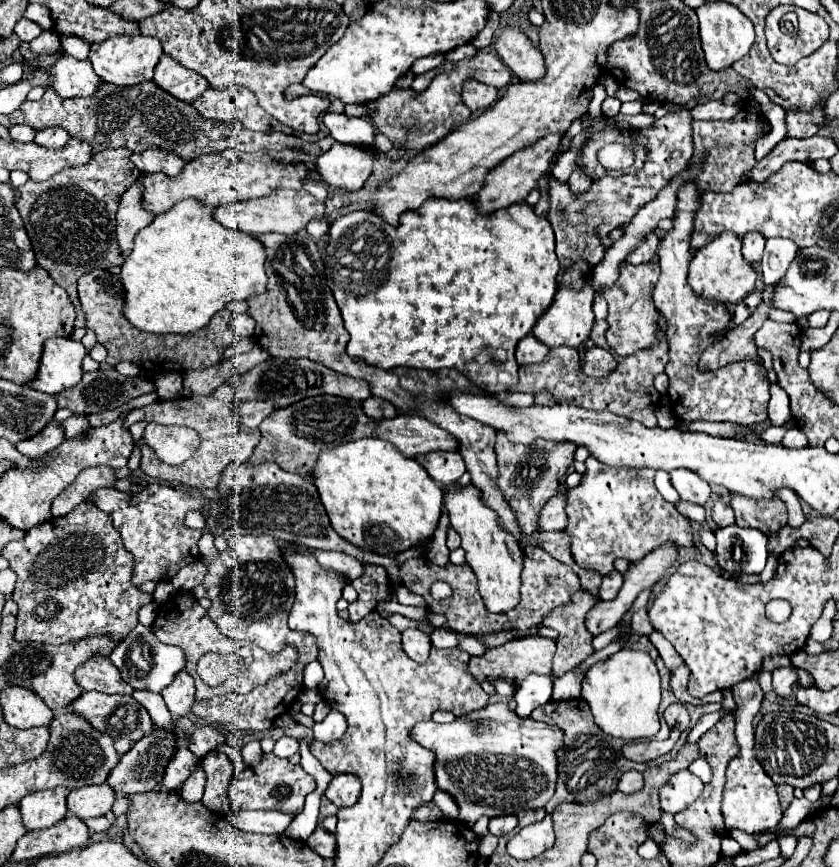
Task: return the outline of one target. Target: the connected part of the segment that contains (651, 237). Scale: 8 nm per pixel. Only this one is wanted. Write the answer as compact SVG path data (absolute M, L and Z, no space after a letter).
M648 232L648 234L646 234L646 240L644 240L636 250L632 250L632 254L628 254L626 262L630 262L630 264L650 262L650 260L656 256L658 244L660 244L660 238L658 238L654 232Z

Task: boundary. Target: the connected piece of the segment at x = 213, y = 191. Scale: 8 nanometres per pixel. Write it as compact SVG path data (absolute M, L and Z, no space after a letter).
M268 148L254 154L242 154L238 150L224 150L224 152L204 156L204 158L194 158L174 178L156 172L156 174L140 174L138 182L144 186L144 192L142 192L144 210L152 214L162 214L164 210L170 210L178 200L184 200L184 198L196 198L204 202L208 208L216 208L216 206L224 206L236 200L250 200L250 198L266 196L278 186L300 190L302 188L300 182L306 176L324 184L318 172L314 170L314 162L316 162L316 156L310 156L298 150L282 150L280 158L274 150L268 150Z

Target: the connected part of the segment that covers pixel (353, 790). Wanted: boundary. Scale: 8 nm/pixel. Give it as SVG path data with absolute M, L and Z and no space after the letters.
M352 774L334 776L324 794L336 806L352 806L360 798L360 782Z

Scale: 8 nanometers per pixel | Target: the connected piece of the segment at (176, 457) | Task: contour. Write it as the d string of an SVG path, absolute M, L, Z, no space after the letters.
M148 424L144 432L144 440L148 446L154 448L160 460L168 464L180 464L192 450L198 448L198 434L190 428L178 426L162 426L162 424Z

